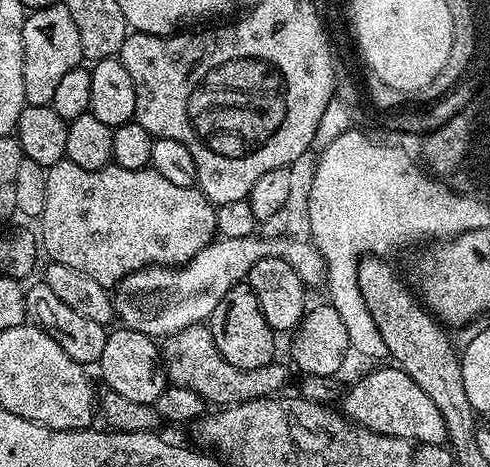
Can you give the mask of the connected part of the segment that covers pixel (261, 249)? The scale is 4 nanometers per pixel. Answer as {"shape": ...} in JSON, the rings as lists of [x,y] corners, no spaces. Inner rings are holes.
{"shape":[[[257,234],[243,238],[223,236],[199,250],[199,254],[195,254],[195,258],[186,264],[140,268],[127,274],[112,289],[114,317],[124,327],[154,338],[170,336],[187,326],[205,324],[215,306],[223,302],[223,294],[227,294],[227,290],[236,284],[248,281],[251,266],[268,256],[283,258],[283,262],[297,271],[307,286],[320,285],[325,278],[325,260],[312,239],[289,239],[266,240]]]}

